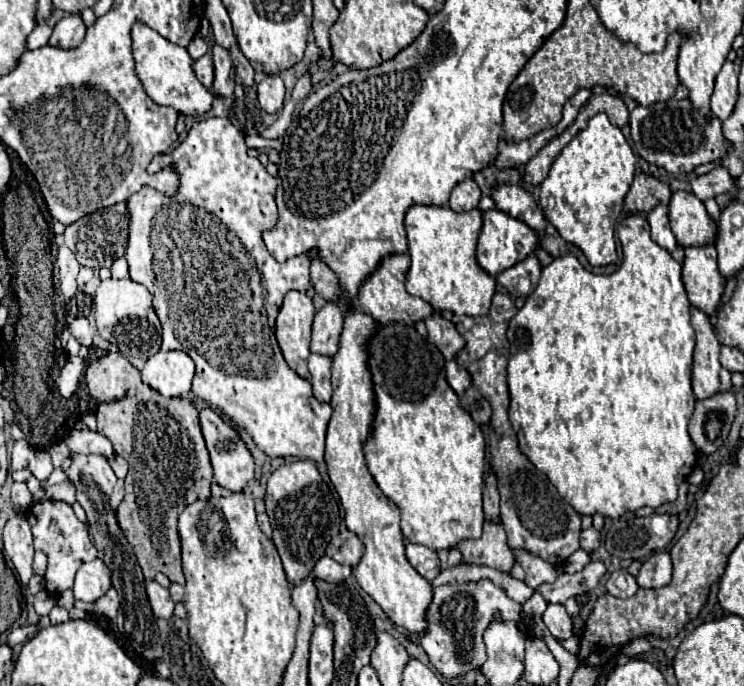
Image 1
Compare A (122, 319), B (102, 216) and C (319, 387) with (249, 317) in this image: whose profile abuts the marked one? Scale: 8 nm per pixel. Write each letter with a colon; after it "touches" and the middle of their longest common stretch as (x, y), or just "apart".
A: touches (152, 306)
B: touches (128, 227)
C: touches (315, 396)

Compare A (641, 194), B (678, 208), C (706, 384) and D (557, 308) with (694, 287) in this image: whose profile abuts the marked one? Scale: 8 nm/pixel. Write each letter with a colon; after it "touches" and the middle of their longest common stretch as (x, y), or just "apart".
A: apart
B: touches (699, 246)
C: touches (700, 310)
D: touches (684, 287)

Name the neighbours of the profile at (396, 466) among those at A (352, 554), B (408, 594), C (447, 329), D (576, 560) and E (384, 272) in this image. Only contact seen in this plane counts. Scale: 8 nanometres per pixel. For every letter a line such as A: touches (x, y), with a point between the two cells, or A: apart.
A: apart
B: touches (371, 436)
C: touches (437, 348)
D: apart
E: touches (397, 322)

